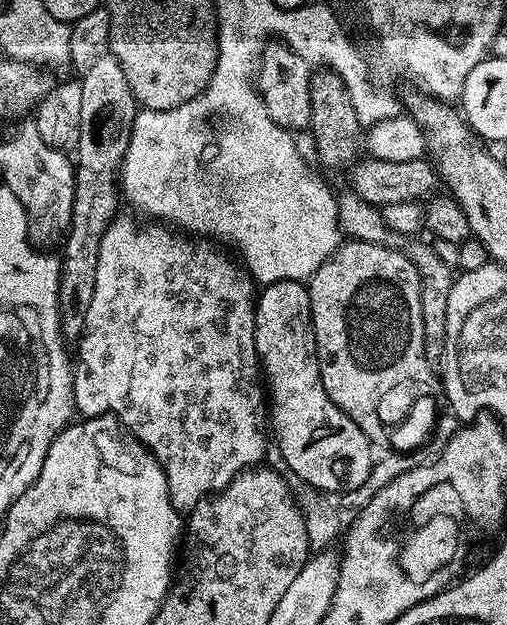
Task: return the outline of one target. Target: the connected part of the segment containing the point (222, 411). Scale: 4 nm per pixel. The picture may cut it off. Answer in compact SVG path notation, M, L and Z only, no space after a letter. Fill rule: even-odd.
M114 216L105 228L105 233L99 243L97 266L95 267L95 287L91 295L91 303L87 307L85 328L82 329L79 344L76 346L78 347L77 369L72 370L73 404L82 418L112 415L130 434L133 432L132 436L146 445L145 449L152 454L165 472L171 503L177 508L178 513L188 515L204 497L226 489L245 469L252 469L262 464L261 456L265 453L267 429L266 426L265 429L261 426L263 373L259 368L255 347L255 315L253 314L255 282L236 260L233 262L227 254L220 253L216 249L218 248L216 244L198 243L174 231L168 224L158 223L153 219L142 220L143 223L140 225L136 221L138 220L136 216L133 216L134 218L121 216Z

